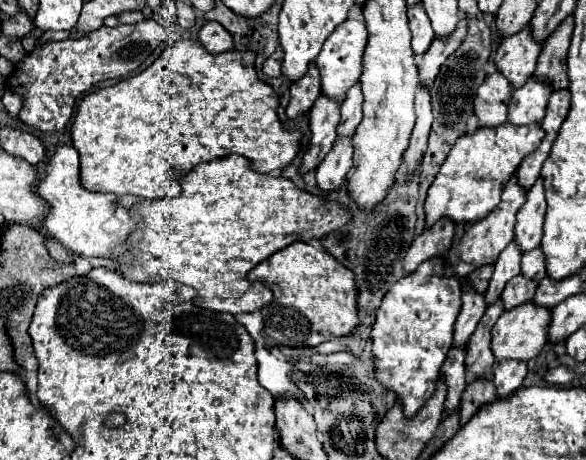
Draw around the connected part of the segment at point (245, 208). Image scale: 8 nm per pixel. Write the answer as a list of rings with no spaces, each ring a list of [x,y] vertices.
[[[227,156],[213,162],[197,164],[179,180],[181,196],[141,200],[139,204],[131,206],[129,214],[137,222],[137,226],[129,234],[129,250],[113,258],[117,264],[115,270],[131,282],[175,280],[193,286],[197,290],[193,304],[207,310],[241,314],[255,312],[267,306],[273,300],[273,294],[269,294],[267,286],[261,286],[259,282],[249,282],[247,274],[261,260],[269,258],[295,240],[323,238],[329,232],[339,230],[343,224],[349,222],[351,214],[335,202],[325,202],[315,194],[299,190],[291,180],[283,176],[267,176],[249,170],[247,164],[249,162],[245,162],[245,158],[241,156]]]

